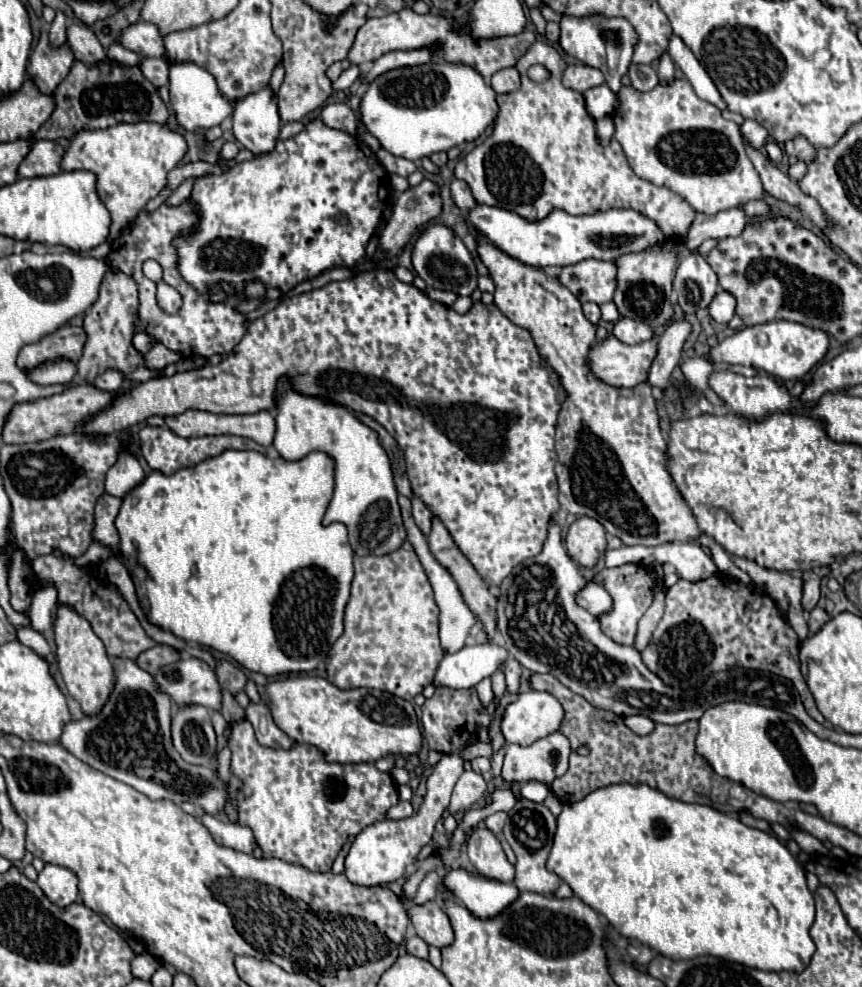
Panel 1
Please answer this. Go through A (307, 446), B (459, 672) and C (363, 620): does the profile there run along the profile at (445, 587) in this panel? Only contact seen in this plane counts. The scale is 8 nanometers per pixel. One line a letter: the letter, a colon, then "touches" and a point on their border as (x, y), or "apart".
A: touches (401, 517)
B: touches (455, 651)
C: touches (428, 579)

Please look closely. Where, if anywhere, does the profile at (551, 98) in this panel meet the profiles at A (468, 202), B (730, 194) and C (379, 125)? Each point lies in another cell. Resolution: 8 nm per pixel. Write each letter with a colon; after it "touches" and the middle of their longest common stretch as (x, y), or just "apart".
A: touches (469, 187)
B: touches (651, 181)
C: touches (498, 109)

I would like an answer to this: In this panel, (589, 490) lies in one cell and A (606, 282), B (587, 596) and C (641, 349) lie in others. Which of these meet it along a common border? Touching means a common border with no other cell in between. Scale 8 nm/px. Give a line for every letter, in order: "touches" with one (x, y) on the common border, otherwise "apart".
A: touches (568, 289)
B: apart
C: touches (604, 381)

